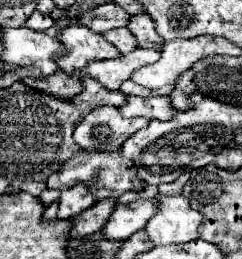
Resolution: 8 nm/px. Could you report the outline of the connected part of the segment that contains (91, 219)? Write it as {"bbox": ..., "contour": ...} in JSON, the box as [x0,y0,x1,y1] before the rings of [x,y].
{"bbox":[70,198,118,236],"contour":[[[106,198],[100,200],[98,204],[94,204],[92,208],[88,208],[88,212],[82,212],[80,216],[70,218],[72,220],[72,232],[70,236],[88,236],[94,232],[100,232],[100,228],[104,228],[104,224],[108,222],[112,210],[118,206],[118,198]]]}

